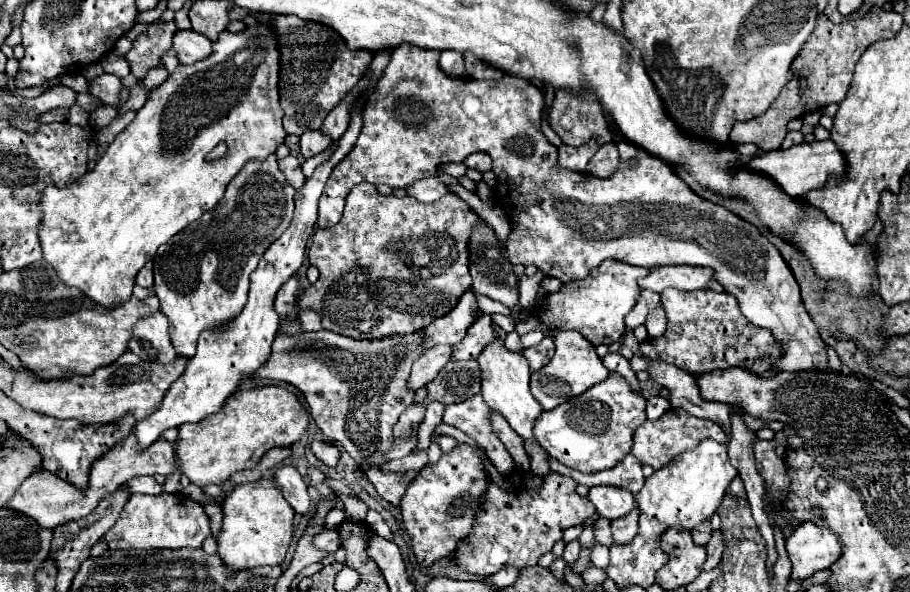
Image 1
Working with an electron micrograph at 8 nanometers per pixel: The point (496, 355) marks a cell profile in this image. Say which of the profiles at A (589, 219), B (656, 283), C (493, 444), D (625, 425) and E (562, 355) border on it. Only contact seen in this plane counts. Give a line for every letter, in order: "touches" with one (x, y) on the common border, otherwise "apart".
A: apart
B: apart
C: touches (485, 402)
D: touches (534, 424)
E: touches (532, 393)

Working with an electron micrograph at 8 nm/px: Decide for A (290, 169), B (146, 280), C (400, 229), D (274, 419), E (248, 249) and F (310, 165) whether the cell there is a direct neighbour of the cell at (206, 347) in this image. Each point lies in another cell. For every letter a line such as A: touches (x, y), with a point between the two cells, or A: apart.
A: touches (302, 185)
B: apart
C: touches (309, 241)
D: touches (210, 414)
E: touches (249, 280)
F: touches (324, 161)

